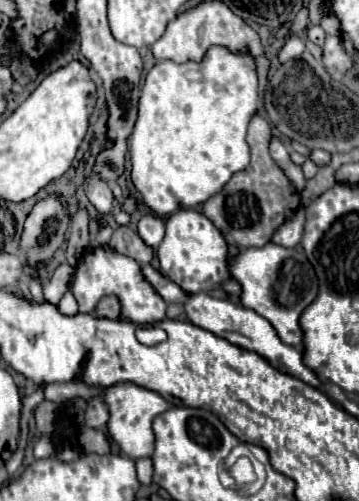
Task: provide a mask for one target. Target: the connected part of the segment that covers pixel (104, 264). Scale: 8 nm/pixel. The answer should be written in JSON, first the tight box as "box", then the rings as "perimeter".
{"box":[71,247,167,325],"perimeter":[[[91,247],[83,253],[83,257],[77,261],[73,281],[71,281],[71,291],[79,303],[81,313],[95,313],[99,301],[103,297],[117,297],[121,303],[121,321],[131,321],[137,325],[151,325],[155,321],[165,319],[165,309],[167,303],[163,297],[155,291],[155,287],[143,277],[141,265],[121,253],[115,253],[111,247]]]}

